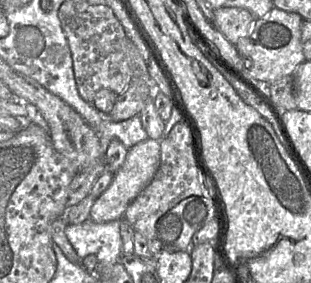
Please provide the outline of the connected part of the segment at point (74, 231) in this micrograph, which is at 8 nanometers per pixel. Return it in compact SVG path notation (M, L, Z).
M90 218L81 224L67 224L65 234L73 238L80 259L93 254L101 265L113 265L122 256L121 219L96 223Z

